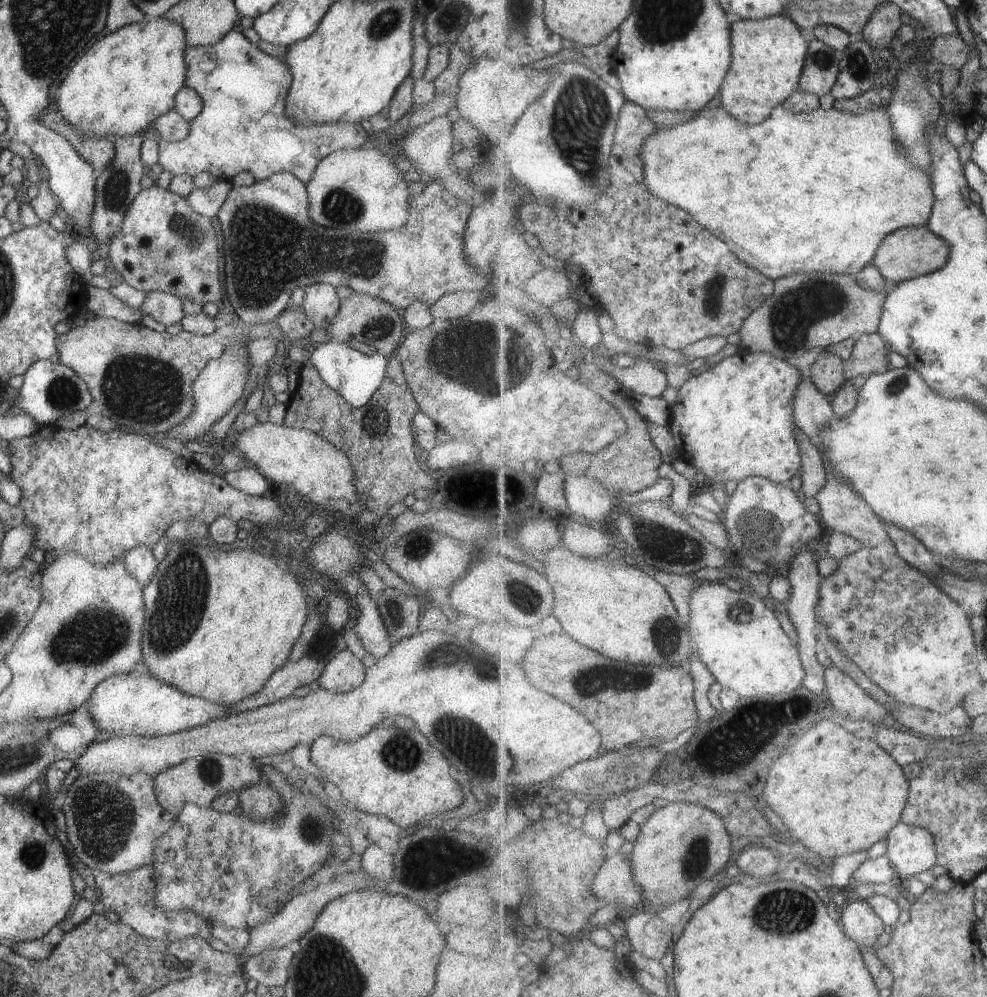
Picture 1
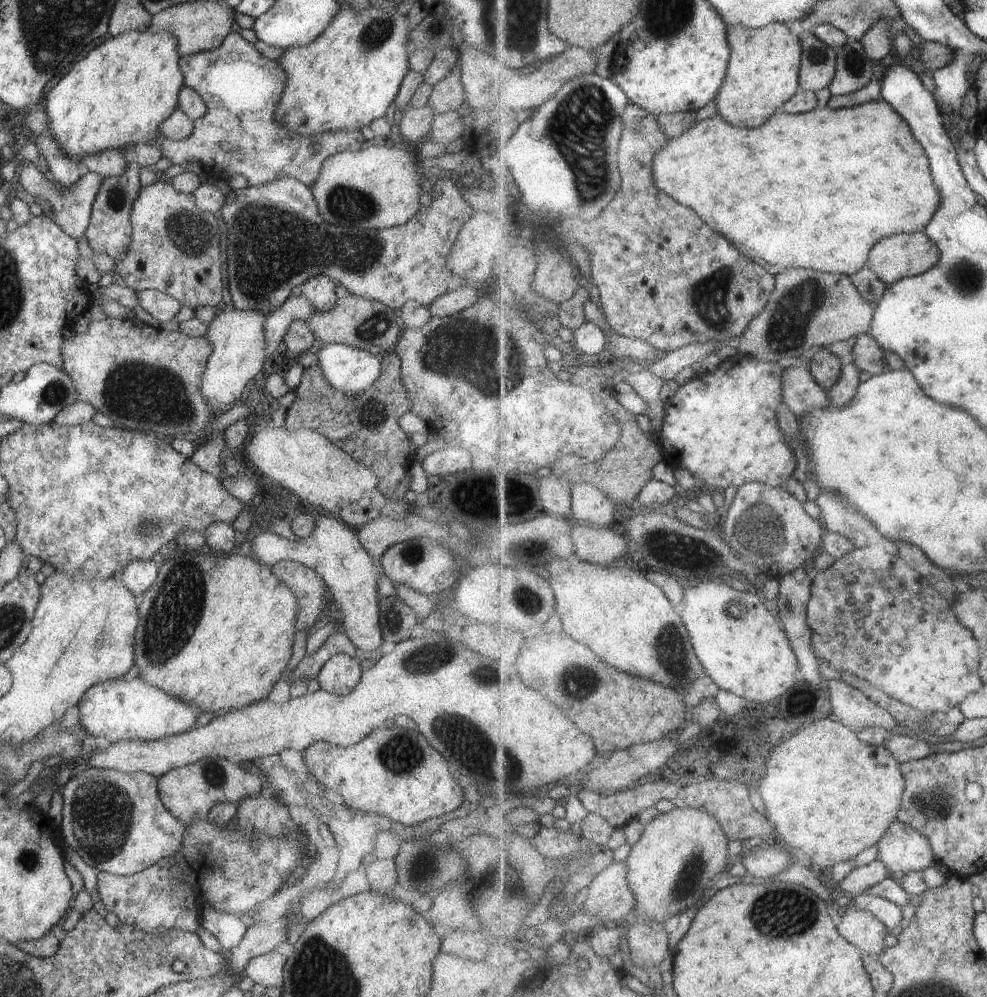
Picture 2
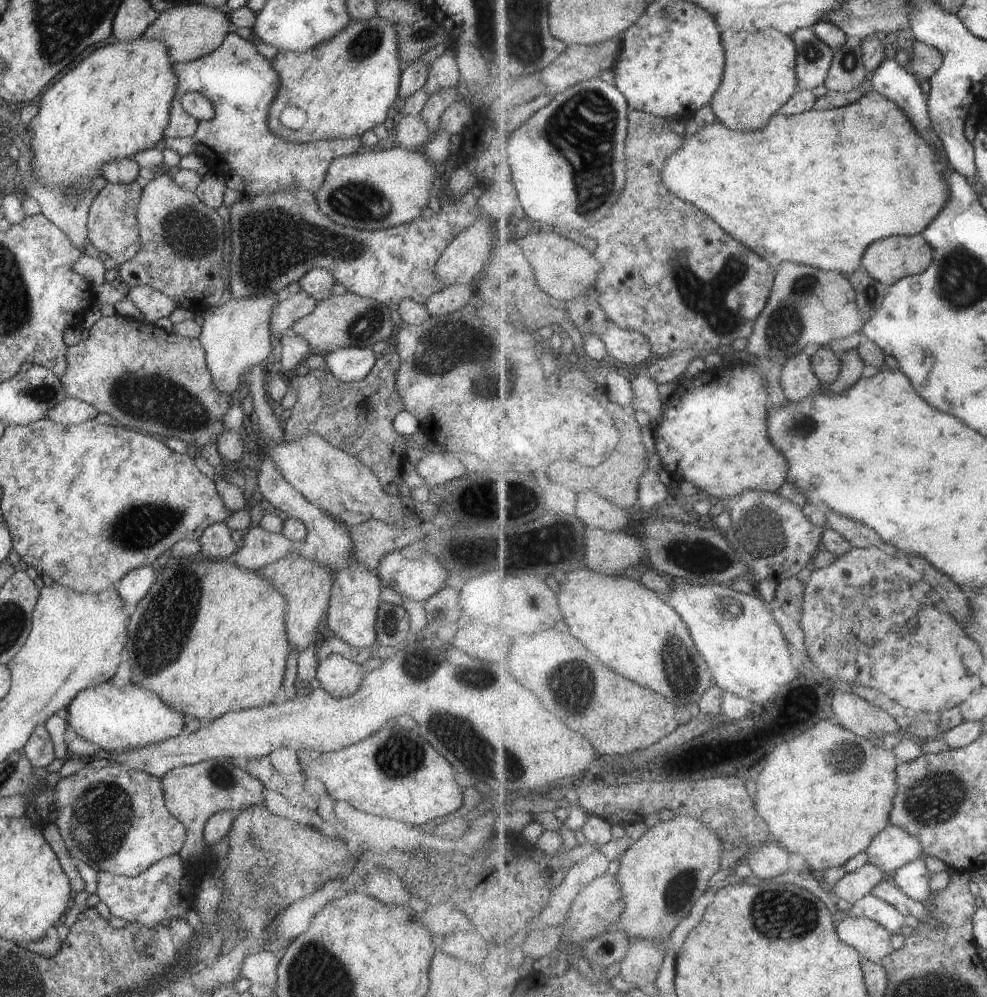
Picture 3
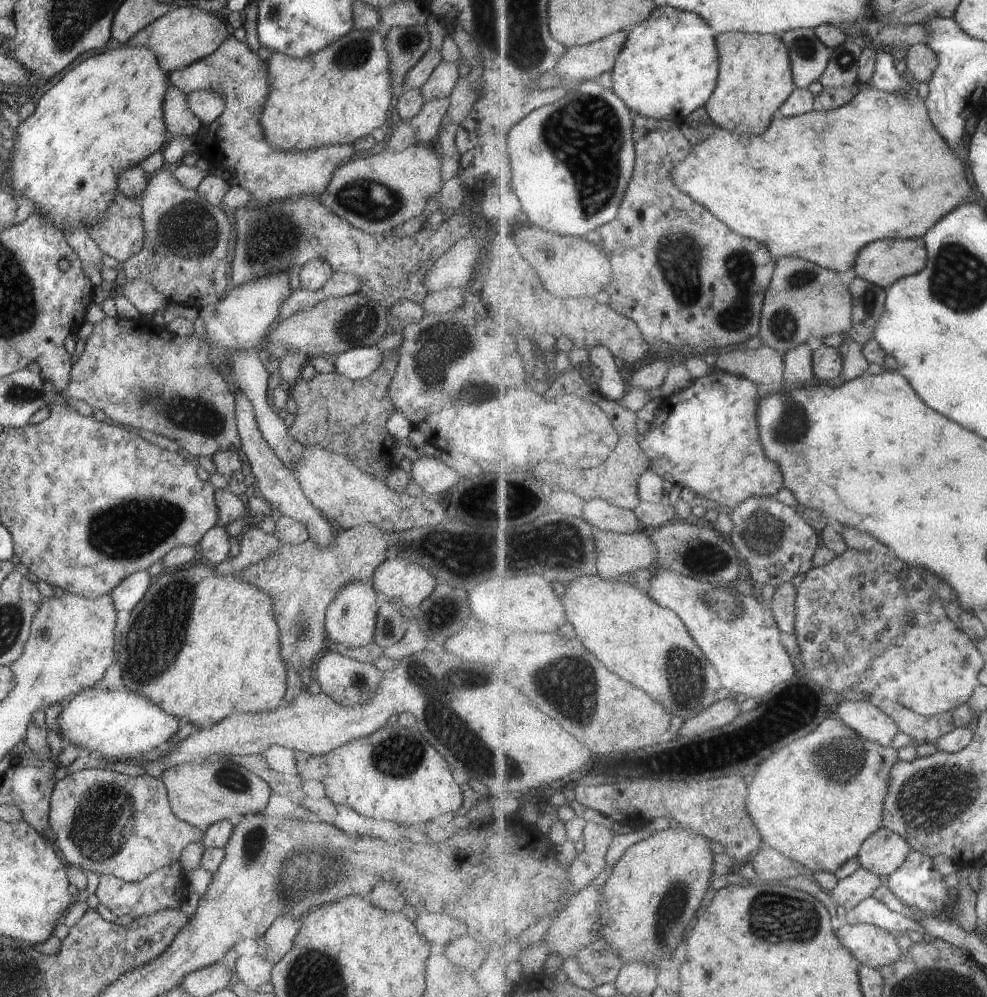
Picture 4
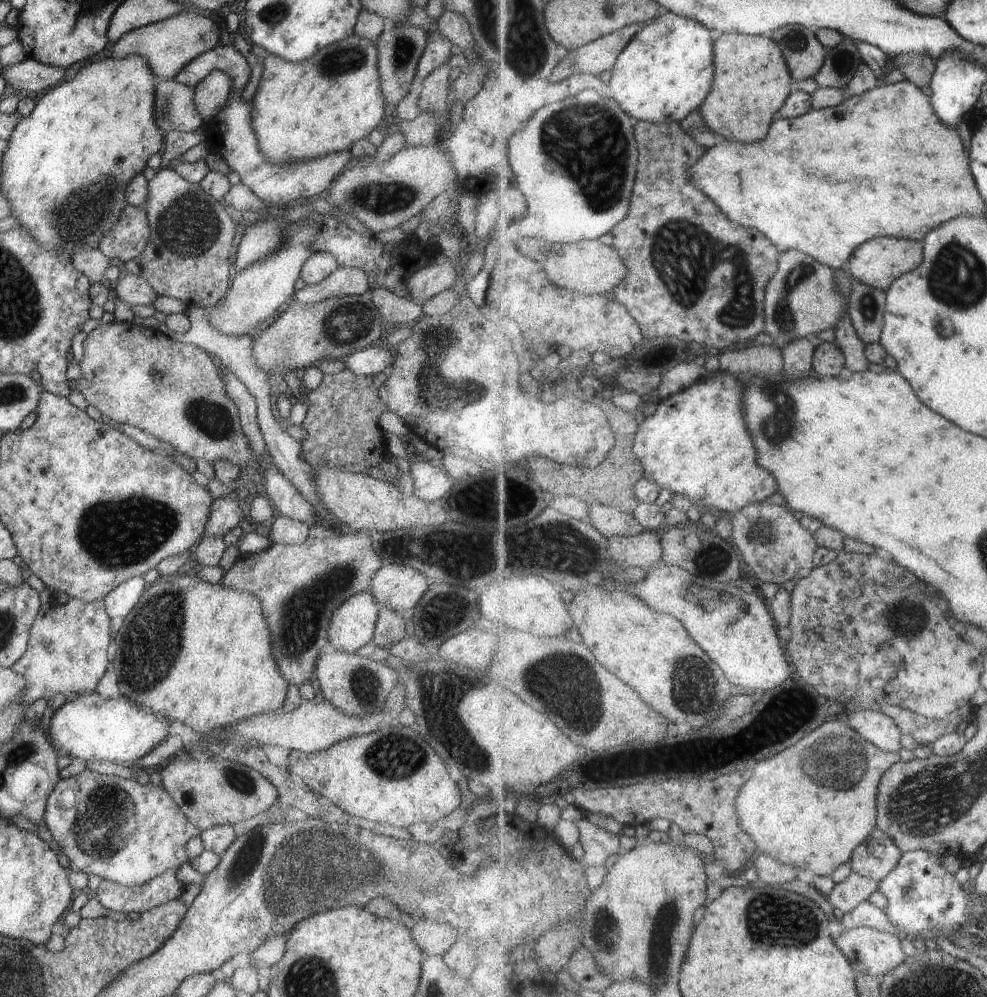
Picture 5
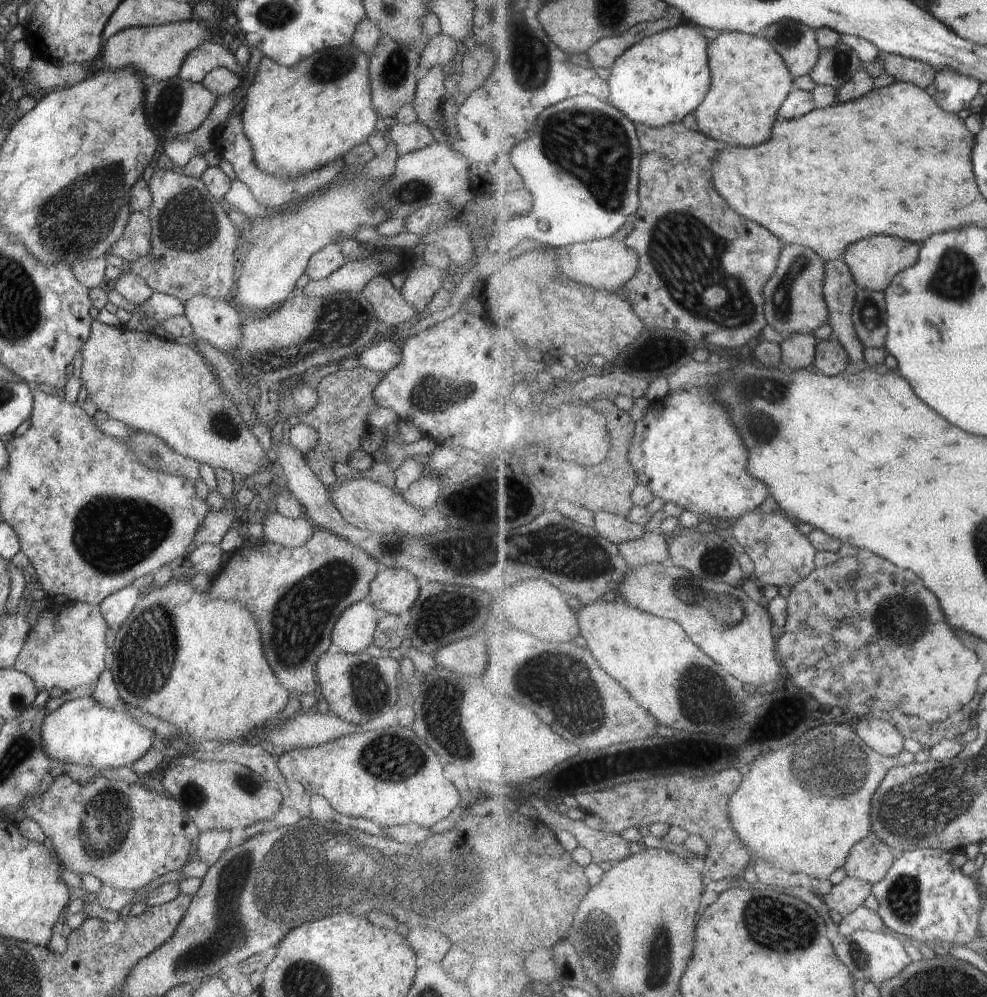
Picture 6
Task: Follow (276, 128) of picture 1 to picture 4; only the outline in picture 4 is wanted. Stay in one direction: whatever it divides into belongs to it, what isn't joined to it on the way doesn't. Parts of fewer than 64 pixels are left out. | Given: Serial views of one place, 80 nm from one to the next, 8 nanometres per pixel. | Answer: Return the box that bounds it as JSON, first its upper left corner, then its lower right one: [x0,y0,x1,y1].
[168,35,355,202]

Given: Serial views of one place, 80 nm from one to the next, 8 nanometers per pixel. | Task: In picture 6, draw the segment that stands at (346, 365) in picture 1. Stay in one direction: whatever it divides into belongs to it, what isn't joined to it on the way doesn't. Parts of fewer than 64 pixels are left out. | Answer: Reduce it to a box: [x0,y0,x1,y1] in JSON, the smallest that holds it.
[355,339,401,374]

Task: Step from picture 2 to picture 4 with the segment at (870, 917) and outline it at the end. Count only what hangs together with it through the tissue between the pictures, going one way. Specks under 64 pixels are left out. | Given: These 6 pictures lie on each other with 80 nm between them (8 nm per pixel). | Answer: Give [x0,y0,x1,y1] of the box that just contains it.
[837,924,902,969]

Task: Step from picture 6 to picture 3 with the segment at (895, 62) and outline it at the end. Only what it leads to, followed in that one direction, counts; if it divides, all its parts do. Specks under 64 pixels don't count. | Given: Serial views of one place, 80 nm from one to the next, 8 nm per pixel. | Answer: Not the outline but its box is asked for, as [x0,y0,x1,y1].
[910,39,944,80]

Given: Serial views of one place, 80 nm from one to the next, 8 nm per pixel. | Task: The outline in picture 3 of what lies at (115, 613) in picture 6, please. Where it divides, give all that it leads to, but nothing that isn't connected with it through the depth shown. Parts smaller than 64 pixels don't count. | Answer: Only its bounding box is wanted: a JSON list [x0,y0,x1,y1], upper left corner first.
[115,565,157,607]

